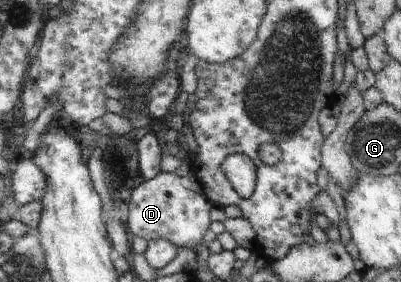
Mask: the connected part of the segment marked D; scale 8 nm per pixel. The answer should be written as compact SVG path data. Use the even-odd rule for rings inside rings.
M161 173L155 179L143 183L139 189L135 189L128 229L147 242L158 237L171 241L177 247L177 251L178 248L186 248L195 252L194 247L204 244L203 237L211 227L211 207L214 205L204 193L199 195L189 190L185 178L175 173Z

